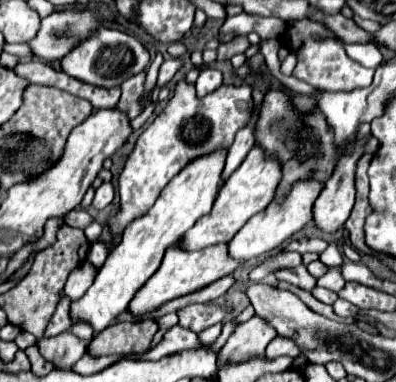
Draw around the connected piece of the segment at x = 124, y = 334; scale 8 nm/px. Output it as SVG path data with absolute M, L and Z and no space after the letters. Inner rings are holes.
M151 319L139 321L139 323L121 321L113 327L107 327L107 331L103 331L95 337L95 341L89 345L91 355L101 357L101 355L131 353L135 343L141 343L141 347L133 353L145 353L145 345L151 343L151 339L157 331L158 325ZM143 339L149 339L149 341L143 341Z

